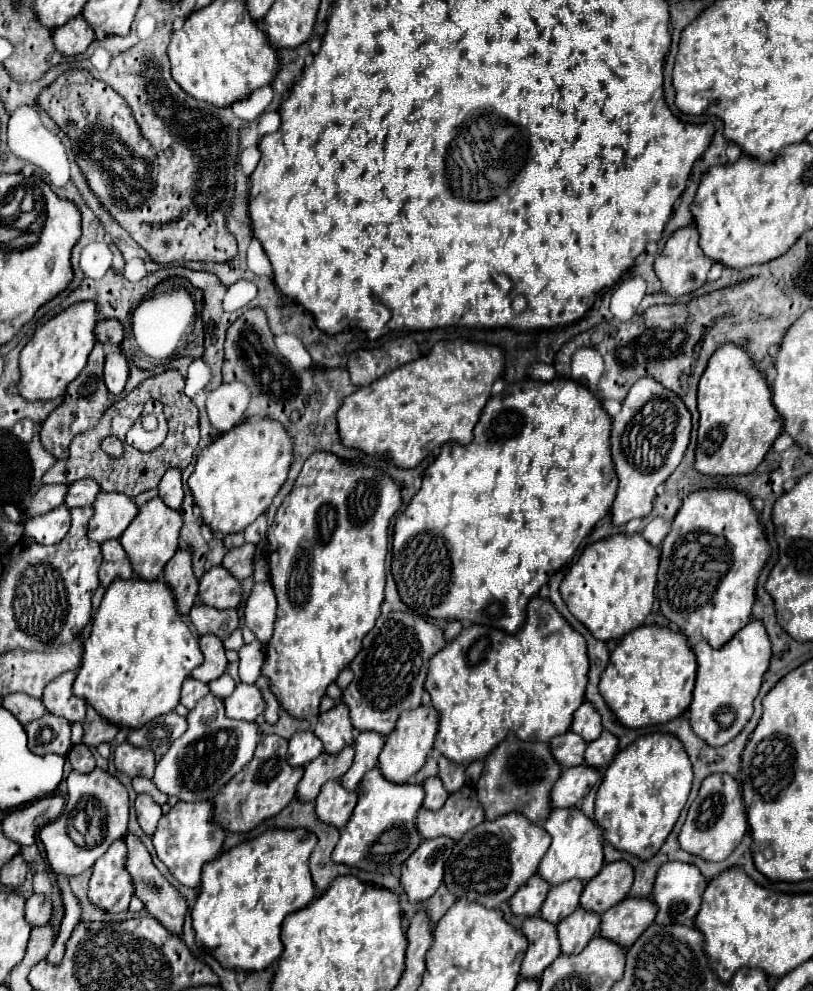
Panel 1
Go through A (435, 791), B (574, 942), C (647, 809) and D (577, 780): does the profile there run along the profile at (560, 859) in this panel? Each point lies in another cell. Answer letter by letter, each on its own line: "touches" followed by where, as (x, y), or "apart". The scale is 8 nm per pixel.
A: apart
B: apart
C: touches (601, 830)
D: touches (566, 808)

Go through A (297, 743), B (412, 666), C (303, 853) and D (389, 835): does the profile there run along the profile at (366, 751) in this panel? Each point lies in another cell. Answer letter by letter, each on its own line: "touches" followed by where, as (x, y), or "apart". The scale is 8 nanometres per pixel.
A: apart
B: touches (374, 731)
C: apart
D: touches (364, 775)

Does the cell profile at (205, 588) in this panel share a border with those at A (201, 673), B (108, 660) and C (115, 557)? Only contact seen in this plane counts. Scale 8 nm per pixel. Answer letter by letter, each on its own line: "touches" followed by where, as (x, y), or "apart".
A: apart
B: apart
C: apart

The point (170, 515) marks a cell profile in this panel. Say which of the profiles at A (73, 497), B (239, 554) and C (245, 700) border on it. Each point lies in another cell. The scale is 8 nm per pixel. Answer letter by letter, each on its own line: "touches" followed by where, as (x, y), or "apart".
A: apart
B: apart
C: apart

